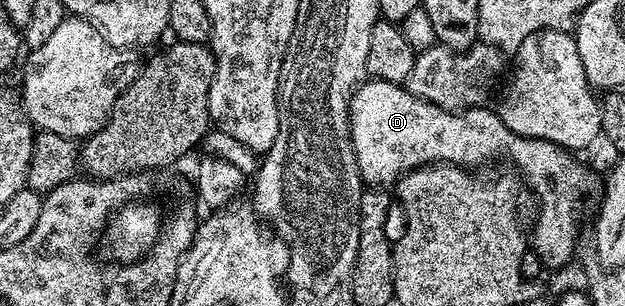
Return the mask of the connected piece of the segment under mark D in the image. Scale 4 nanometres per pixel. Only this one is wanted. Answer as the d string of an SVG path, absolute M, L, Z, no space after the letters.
M375 79L365 80L353 92L350 124L360 180L368 187L387 186L411 169L420 169L423 165L447 163L480 167L508 153L527 188L529 185L540 200L536 226L530 229L531 248L549 270L560 269L571 259L576 249L576 232L580 229L576 222L576 216L580 213L580 200L584 193L591 191L592 177L582 162L572 158L575 156L568 149L554 142L543 141L542 138L512 133L491 108L452 112L416 97L404 85Z

